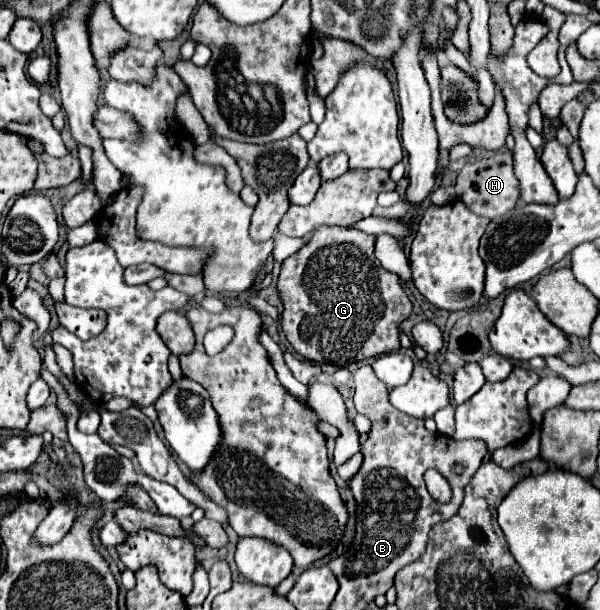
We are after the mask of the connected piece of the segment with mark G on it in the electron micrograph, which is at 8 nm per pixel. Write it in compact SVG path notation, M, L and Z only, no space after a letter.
M344 227L316 229L306 247L284 259L278 277L278 289L284 293L282 331L288 343L300 357L320 365L330 363L334 367L346 367L354 361L398 351L400 327L412 315L412 301L400 285L400 277L392 271L386 271L374 255L374 237Z

